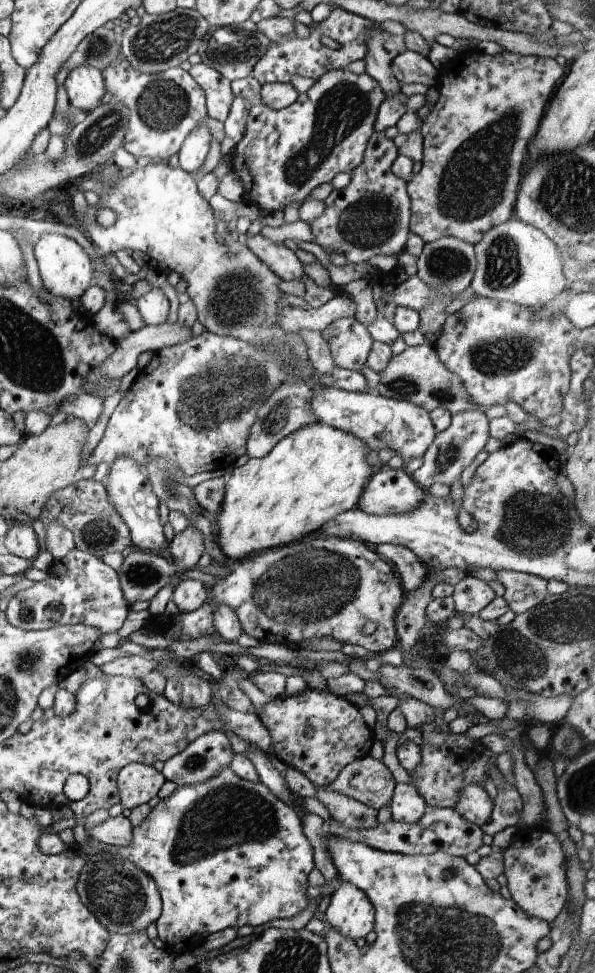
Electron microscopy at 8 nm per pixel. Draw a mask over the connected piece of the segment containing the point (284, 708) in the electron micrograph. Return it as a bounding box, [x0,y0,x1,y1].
[258,689,375,788]

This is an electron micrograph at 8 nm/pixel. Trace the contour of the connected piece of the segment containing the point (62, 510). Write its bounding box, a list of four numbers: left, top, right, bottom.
[41,479,133,557]

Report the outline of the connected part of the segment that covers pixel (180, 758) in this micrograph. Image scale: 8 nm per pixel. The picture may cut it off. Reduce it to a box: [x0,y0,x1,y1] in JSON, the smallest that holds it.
[163,730,234,787]

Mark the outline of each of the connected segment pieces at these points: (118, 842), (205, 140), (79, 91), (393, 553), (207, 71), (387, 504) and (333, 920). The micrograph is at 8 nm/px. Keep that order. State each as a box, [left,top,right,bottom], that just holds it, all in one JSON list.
[[86,816,134,848],[178,122,212,174],[65,64,106,113],[374,543,428,593],[189,63,236,123],[356,468,426,515],[324,882,375,941]]

